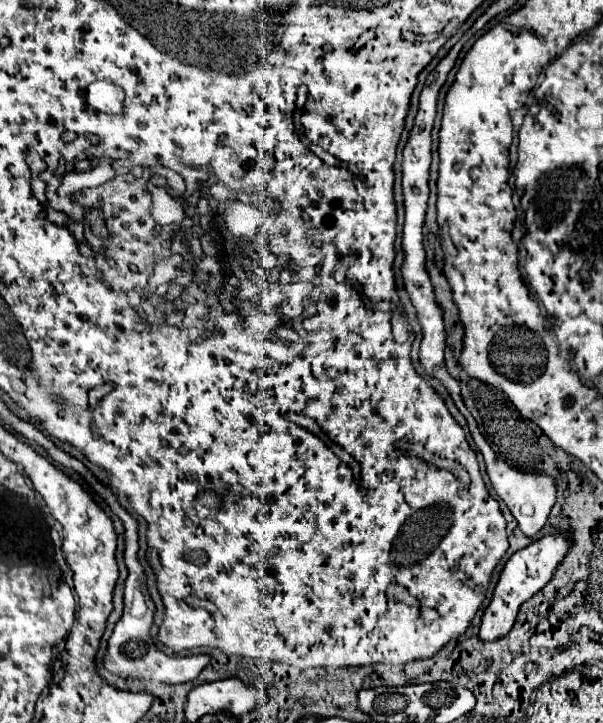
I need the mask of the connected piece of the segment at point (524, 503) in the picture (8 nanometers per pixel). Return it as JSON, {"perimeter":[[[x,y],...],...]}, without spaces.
{"perimeter":[[[448,374],[448,390],[450,390],[450,394],[452,394],[452,398],[454,398],[458,410],[460,410],[460,412],[464,414],[464,418],[468,420],[470,434],[472,434],[472,438],[474,438],[478,450],[480,450],[482,456],[484,456],[486,474],[488,474],[488,478],[490,478],[494,490],[496,490],[498,496],[506,502],[506,506],[510,508],[512,516],[518,520],[520,530],[522,530],[526,536],[534,536],[534,534],[546,524],[548,514],[550,514],[550,510],[552,510],[552,506],[554,506],[554,502],[556,502],[556,480],[554,480],[552,476],[548,476],[548,474],[524,474],[524,472],[518,472],[516,468],[510,468],[510,466],[490,448],[490,444],[488,444],[488,442],[484,440],[484,436],[480,434],[478,424],[474,422],[472,414],[466,410],[466,406],[464,406],[464,402],[462,402],[460,384],[458,384],[450,374]]]}

